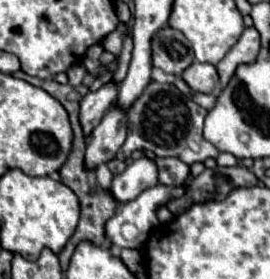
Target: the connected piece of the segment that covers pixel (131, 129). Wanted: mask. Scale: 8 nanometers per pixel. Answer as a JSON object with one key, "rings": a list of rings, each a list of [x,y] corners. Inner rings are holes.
{"rings":[[[151,81],[141,97],[125,109],[127,115],[127,141],[117,151],[117,159],[125,161],[131,157],[133,151],[149,151],[157,157],[177,157],[187,165],[193,165],[197,161],[205,161],[209,157],[217,159],[219,151],[213,143],[209,143],[203,137],[203,121],[207,117],[207,111],[197,105],[191,97],[183,95],[173,83],[157,83]]]}

